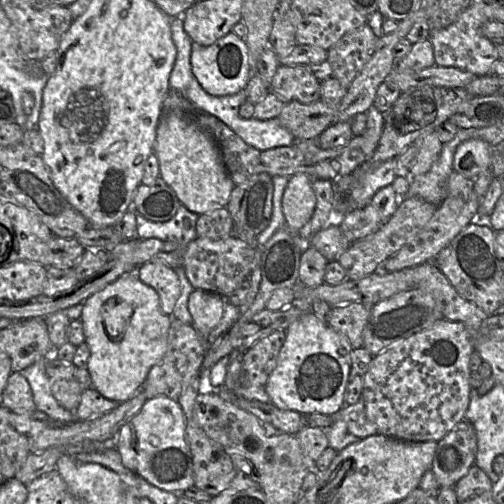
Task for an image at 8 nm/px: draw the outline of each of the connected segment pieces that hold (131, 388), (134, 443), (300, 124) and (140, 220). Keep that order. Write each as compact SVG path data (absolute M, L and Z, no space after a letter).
M135 274L123 275L83 302L80 320L90 349L86 369L92 387L117 404L131 399L167 349L172 318L162 311L158 294Z
M166 396L148 399L140 411L119 429L113 447L126 468L159 489L181 494L194 486L193 460L186 440L186 423L177 400Z
M321 99L305 104L289 101L277 118L296 139L317 139L329 125L335 123L335 111L335 106Z
M180 204L175 216L165 222L153 222L136 214L137 238L155 238L185 247L198 237L196 233L198 217L198 214L183 204Z

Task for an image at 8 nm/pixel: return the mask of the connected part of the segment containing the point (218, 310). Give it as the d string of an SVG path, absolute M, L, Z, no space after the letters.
M195 289L188 298L188 310L193 319L196 331L208 343L209 335L220 322L224 312L225 298L222 296Z

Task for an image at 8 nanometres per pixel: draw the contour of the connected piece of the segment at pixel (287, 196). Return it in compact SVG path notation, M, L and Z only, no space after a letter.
M302 172L290 176L282 198L283 215L289 227L292 230L303 227L310 220L315 205L311 177Z

